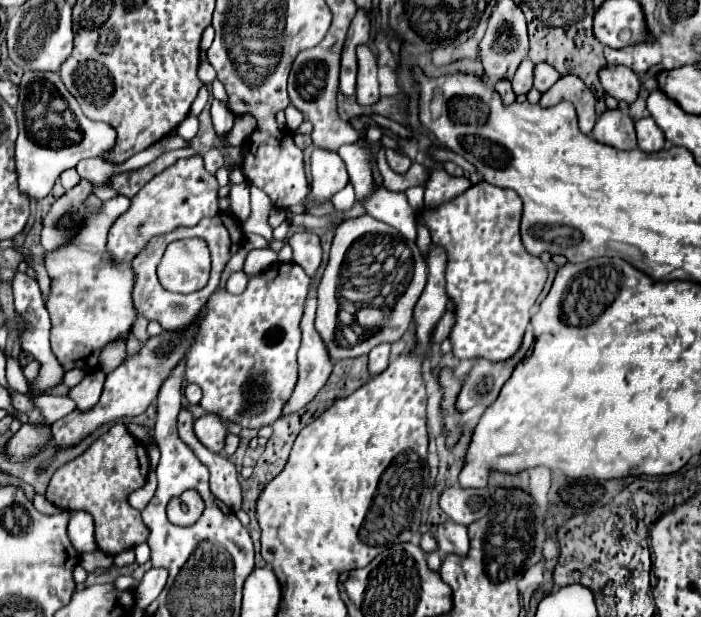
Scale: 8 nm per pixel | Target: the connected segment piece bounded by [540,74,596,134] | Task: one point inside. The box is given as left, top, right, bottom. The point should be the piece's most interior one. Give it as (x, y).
(570, 88)

